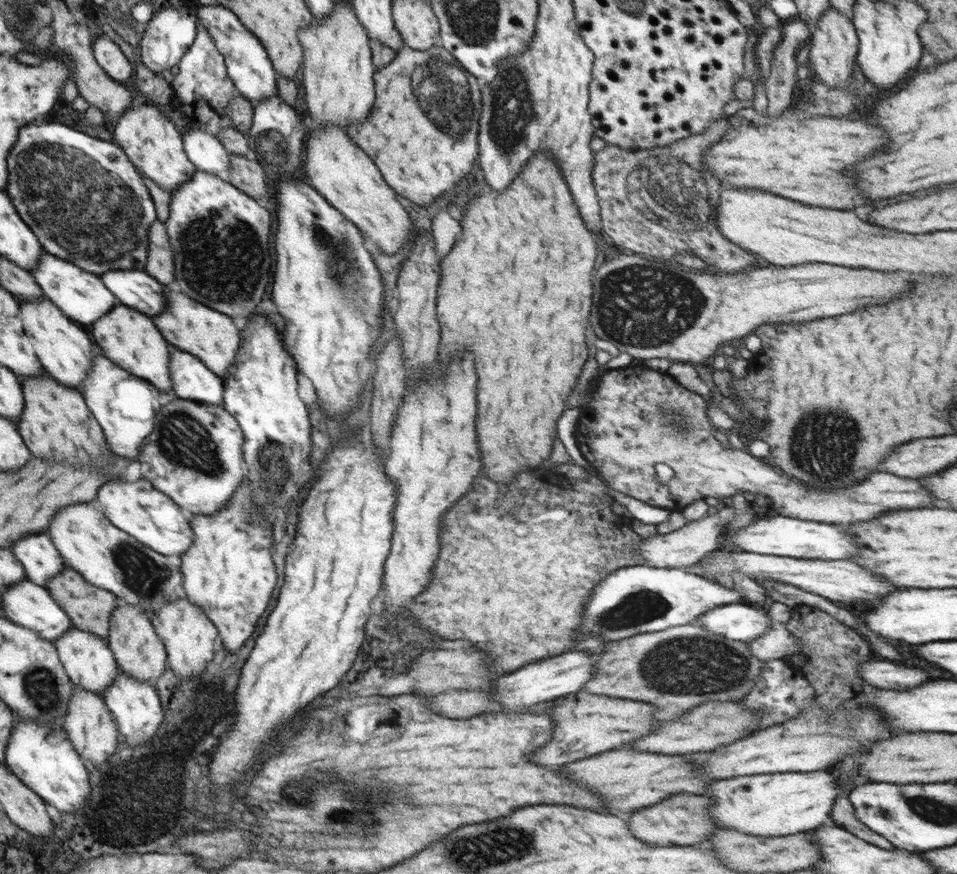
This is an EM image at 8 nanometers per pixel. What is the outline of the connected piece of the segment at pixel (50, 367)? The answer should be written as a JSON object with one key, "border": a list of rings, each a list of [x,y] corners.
{"border":[[[48,297],[33,301],[19,301],[21,321],[36,347],[37,357],[45,367],[45,372],[63,385],[81,391],[83,380],[91,367],[94,340],[88,337],[88,333],[84,331],[81,324],[75,323]]]}

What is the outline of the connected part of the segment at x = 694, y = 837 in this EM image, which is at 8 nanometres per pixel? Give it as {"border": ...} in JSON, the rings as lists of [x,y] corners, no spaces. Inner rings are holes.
{"border":[[[676,793],[662,799],[660,802],[632,812],[632,816],[628,820],[628,826],[630,826],[630,832],[646,844],[654,844],[654,846],[674,846],[674,844],[676,846],[692,846],[692,844],[698,844],[698,842],[706,840],[708,836],[712,836],[714,830],[718,828],[709,815],[709,808],[712,805],[713,800],[708,798],[706,794]]]}

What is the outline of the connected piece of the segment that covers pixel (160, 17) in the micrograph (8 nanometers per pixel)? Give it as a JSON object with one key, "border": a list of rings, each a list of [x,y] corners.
{"border":[[[162,10],[160,14],[156,12],[152,19],[145,24],[146,30],[142,34],[138,55],[141,62],[144,63],[152,72],[157,75],[163,70],[170,70],[176,66],[180,59],[186,54],[190,45],[194,42],[197,33],[197,10]]]}

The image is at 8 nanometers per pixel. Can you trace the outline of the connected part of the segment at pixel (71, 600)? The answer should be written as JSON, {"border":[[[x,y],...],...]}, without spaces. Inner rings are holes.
{"border":[[[66,567],[64,572],[54,576],[48,586],[57,602],[66,609],[74,627],[90,631],[100,638],[108,638],[112,626],[112,614],[116,610],[117,596],[109,590],[104,590],[89,583],[76,569]]]}

